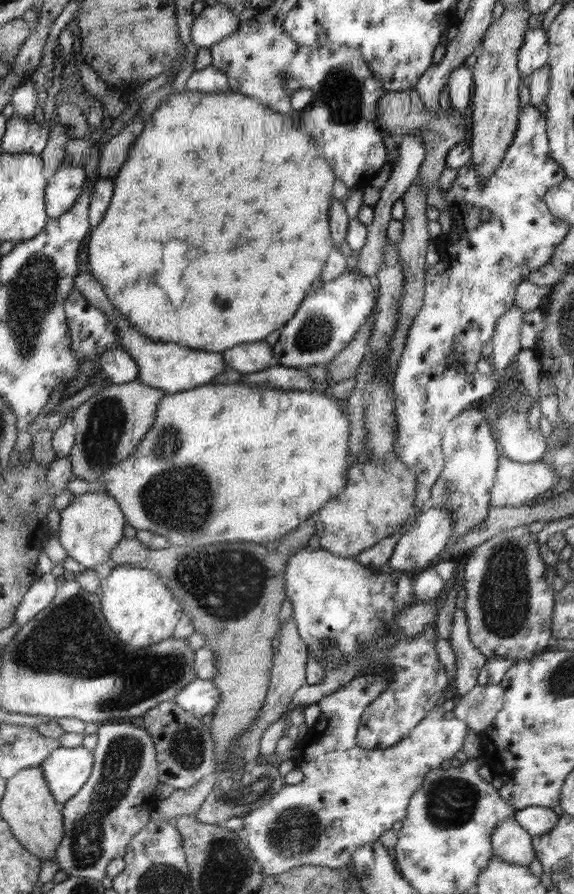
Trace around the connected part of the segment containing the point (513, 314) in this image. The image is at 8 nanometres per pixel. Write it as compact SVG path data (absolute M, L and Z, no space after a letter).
M514 305L500 318L492 338L493 352L488 358L493 369L510 366L510 362L515 360L515 356L521 351L520 333L525 323L524 313L522 308Z

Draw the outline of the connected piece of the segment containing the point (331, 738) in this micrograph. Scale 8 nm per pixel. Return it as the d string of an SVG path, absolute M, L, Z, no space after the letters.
M365 671L336 692L322 697L317 702L321 710L318 721L302 736L290 757L296 768L303 771L303 781L296 785L285 783L271 796L271 800L243 817L244 828L239 837L247 842L266 876L282 875L291 868L304 865L330 868L350 865L351 857L359 846L378 841L380 836L391 830L395 822L406 818L411 799L423 786L427 774L440 768L445 760L451 761L455 758L454 754L462 750L469 725L442 706L432 709L409 737L394 747L367 749L361 746L357 736L361 715L387 689L388 683L391 683L389 673Z

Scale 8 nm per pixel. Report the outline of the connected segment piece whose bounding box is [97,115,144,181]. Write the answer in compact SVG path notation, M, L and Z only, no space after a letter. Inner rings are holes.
M136 115L132 123L128 124L124 130L116 134L114 138L104 145L99 156L99 166L97 167L98 178L115 180L122 164L128 158L130 146L138 139L143 128L144 123Z

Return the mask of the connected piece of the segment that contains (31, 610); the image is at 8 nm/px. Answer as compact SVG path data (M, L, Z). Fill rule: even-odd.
M45 573L31 584L30 590L23 596L23 602L18 606L16 625L22 627L47 608L57 593L56 579L52 573Z

